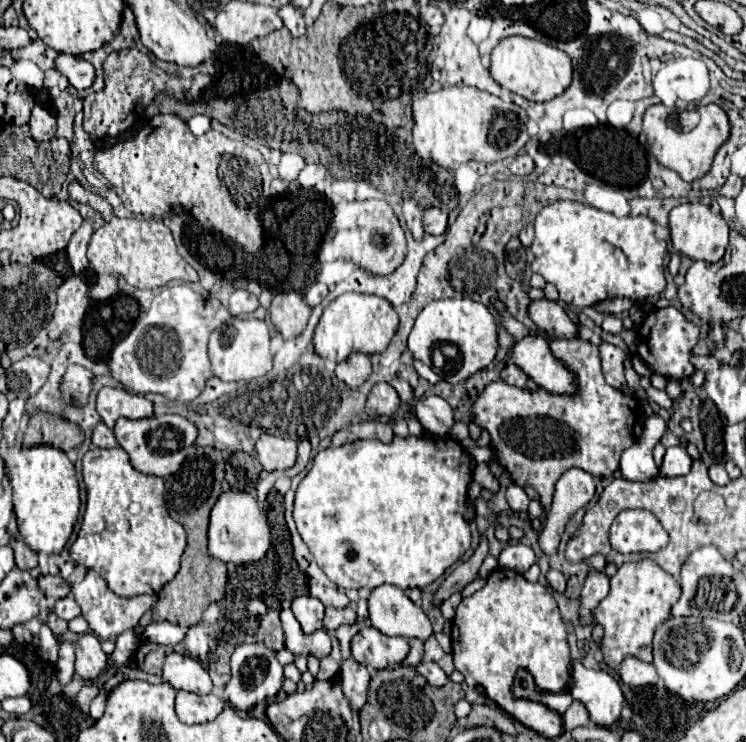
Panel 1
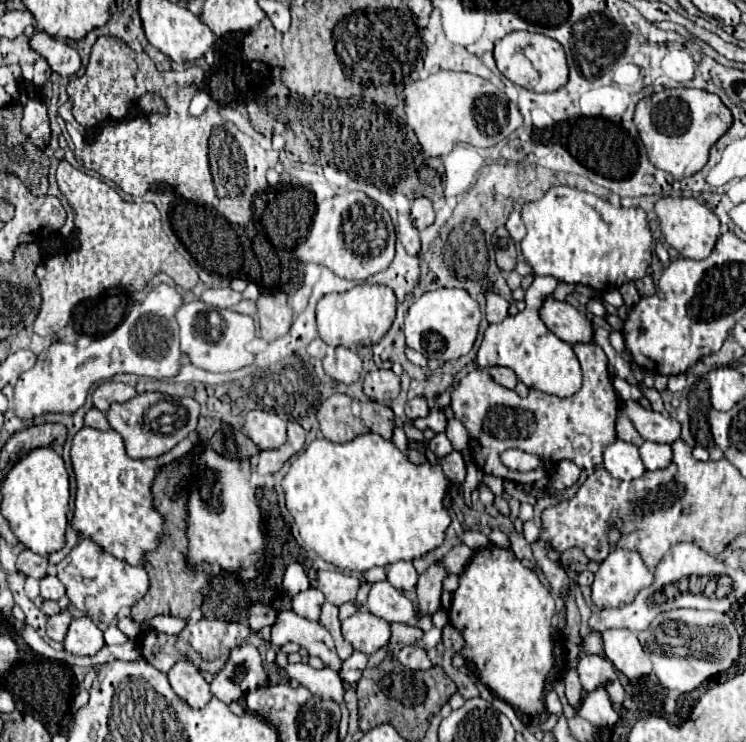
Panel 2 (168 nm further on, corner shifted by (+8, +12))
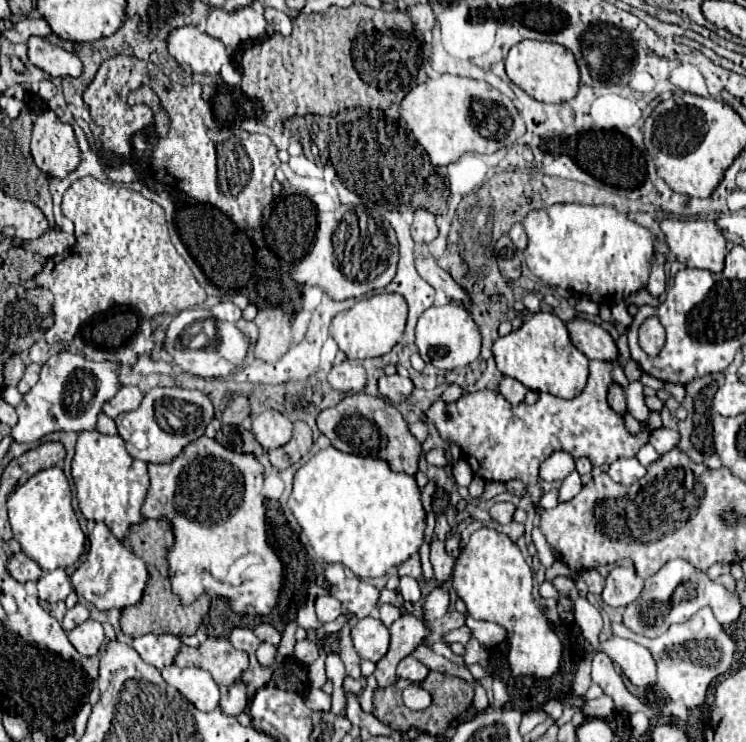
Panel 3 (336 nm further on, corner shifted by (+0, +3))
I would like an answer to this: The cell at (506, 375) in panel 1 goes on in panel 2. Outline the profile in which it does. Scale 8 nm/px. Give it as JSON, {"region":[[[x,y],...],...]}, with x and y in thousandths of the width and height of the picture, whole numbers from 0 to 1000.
{"region":[[[673,493],[657,496],[657,507],[660,507],[668,518],[673,518],[673,520],[678,520],[678,523],[689,523],[692,515],[694,515],[692,504],[689,504],[684,496],[673,496]]]}

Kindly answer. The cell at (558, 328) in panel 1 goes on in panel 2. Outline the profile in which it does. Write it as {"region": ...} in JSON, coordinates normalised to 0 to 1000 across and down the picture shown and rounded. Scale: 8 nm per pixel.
{"region":[[[735,399],[724,415],[724,429],[737,447],[761,464],[794,458],[794,437],[761,407],[748,407]]]}

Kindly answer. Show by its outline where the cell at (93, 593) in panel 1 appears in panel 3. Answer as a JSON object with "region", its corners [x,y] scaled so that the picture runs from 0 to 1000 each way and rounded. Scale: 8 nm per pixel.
{"region":[[[126,705],[118,726],[121,726],[118,756],[113,756],[94,778],[105,802],[134,821],[153,818],[161,823],[172,815],[182,815],[182,810],[188,810],[188,805],[193,799],[193,788],[198,783],[198,770],[196,770],[193,756],[188,756],[177,745],[177,740],[172,740],[158,724],[153,724],[150,716],[139,705]]]}

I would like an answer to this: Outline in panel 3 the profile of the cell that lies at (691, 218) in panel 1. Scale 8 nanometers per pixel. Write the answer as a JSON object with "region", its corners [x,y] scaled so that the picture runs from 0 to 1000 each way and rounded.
{"region":[[[890,295],[885,301],[885,309],[893,317],[893,327],[895,327],[898,338],[920,360],[925,360],[925,363],[946,363],[946,365],[957,365],[957,368],[965,368],[971,363],[971,346],[976,341],[973,322],[962,311],[957,298],[949,298],[949,295],[933,295],[933,298]]]}

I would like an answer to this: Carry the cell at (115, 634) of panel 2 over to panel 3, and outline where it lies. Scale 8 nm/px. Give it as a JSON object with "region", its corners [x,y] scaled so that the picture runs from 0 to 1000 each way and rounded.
{"region":[[[225,853],[225,856],[193,856],[177,864],[177,872],[188,880],[188,885],[206,896],[209,902],[220,902],[233,894],[233,885],[239,883],[244,864],[241,858]]]}

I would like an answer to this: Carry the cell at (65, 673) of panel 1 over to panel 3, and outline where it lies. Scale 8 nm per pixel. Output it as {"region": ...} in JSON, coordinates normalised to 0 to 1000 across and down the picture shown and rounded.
{"region":[[[102,813],[97,821],[91,821],[83,845],[86,845],[86,850],[91,853],[91,850],[99,848],[102,842],[113,840],[118,832],[121,832],[121,821],[118,821],[118,815],[115,815],[115,813]]]}

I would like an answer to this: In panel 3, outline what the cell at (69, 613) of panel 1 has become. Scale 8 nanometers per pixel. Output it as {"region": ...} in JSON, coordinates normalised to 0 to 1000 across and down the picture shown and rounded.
{"region":[[[86,767],[62,770],[48,783],[48,791],[51,791],[51,805],[54,807],[59,807],[64,813],[86,810],[94,799],[94,778],[88,775]]]}

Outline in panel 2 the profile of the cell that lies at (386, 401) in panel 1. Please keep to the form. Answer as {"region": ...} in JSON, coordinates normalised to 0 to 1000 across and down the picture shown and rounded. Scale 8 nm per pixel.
{"region":[[[499,499],[488,509],[488,531],[507,544],[528,539],[534,528],[536,528],[536,509],[525,499]]]}

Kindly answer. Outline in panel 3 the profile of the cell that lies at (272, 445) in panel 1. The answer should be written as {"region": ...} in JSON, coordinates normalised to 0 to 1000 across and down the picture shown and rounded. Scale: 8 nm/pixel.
{"region":[[[354,554],[338,565],[338,578],[346,597],[362,608],[378,602],[391,589],[391,567],[381,562],[375,554]]]}

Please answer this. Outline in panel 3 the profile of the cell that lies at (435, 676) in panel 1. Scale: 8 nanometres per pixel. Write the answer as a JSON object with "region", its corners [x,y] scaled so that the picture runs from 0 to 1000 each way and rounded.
{"region":[[[547,883],[547,885],[542,885],[542,891],[536,891],[534,894],[534,902],[531,902],[531,910],[536,912],[536,915],[547,915],[547,918],[552,918],[552,920],[563,920],[563,918],[568,918],[568,912],[574,910],[574,899],[571,896],[566,896],[560,888],[555,888],[552,883]]]}

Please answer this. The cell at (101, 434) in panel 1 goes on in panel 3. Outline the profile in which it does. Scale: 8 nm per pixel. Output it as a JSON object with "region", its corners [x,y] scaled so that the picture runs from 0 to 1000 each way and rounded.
{"region":[[[134,557],[134,559],[131,559],[131,581],[134,581],[134,584],[142,584],[142,586],[155,586],[153,565],[147,565],[145,559]]]}

